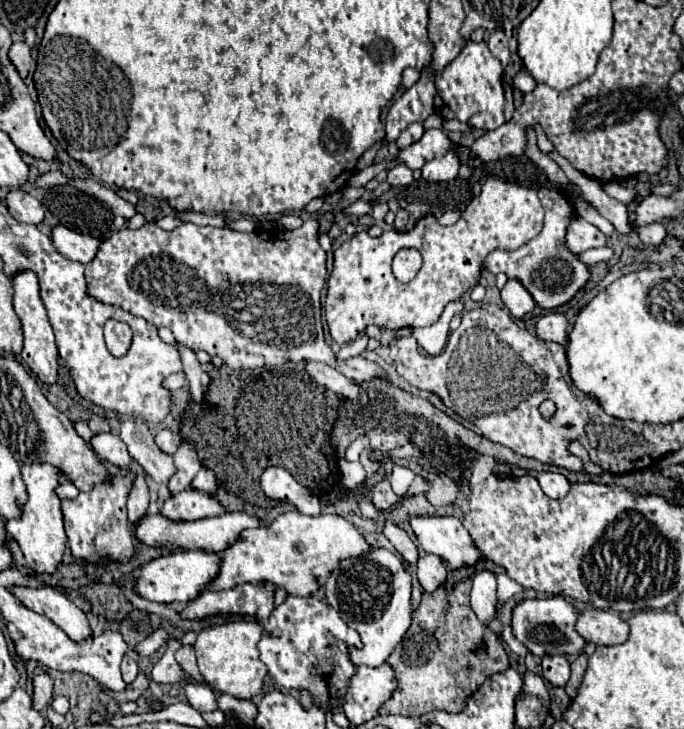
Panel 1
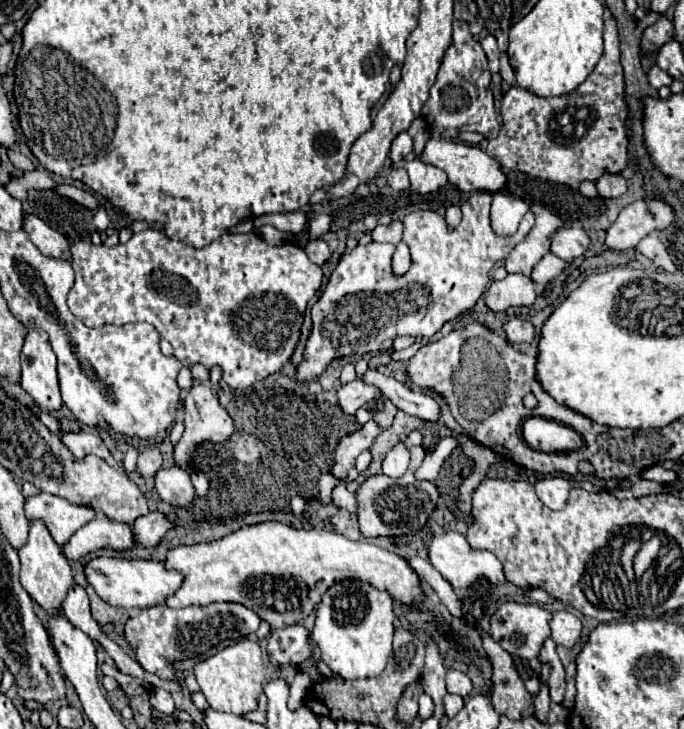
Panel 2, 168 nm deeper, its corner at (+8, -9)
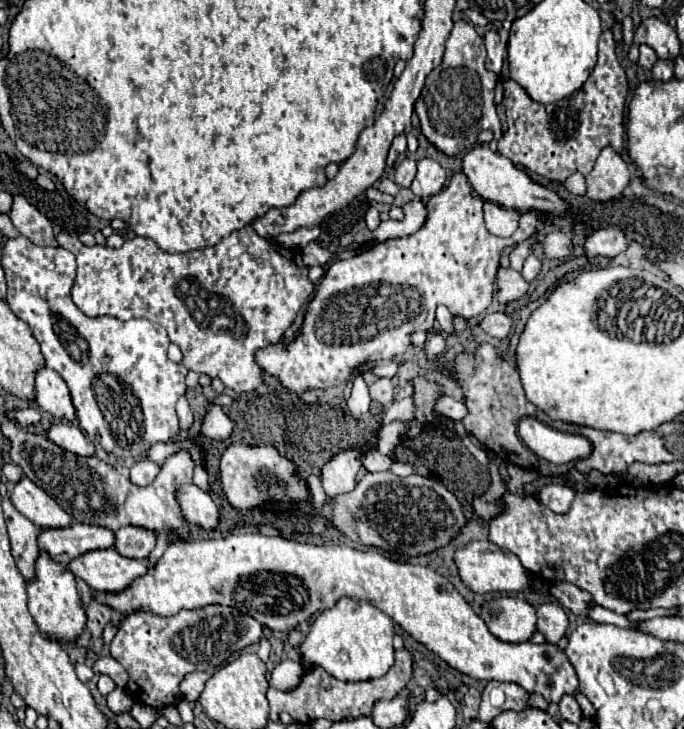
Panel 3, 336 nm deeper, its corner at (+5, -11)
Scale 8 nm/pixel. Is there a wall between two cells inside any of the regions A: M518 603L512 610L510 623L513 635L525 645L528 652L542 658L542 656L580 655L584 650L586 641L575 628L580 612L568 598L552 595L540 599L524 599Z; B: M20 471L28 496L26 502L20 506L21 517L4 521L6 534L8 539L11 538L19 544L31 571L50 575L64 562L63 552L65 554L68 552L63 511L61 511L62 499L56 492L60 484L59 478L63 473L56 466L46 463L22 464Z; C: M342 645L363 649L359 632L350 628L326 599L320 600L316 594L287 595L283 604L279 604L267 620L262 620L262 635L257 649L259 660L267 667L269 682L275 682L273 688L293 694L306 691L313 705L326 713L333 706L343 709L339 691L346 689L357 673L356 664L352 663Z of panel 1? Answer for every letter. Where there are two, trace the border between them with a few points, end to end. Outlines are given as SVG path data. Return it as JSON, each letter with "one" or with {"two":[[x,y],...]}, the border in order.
{"A":"one","B":"one","C":"one"}

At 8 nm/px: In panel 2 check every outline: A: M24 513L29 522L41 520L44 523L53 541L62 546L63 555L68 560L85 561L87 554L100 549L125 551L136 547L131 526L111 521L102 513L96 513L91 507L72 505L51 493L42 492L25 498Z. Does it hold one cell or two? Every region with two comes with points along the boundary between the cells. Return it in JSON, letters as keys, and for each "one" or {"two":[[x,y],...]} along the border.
{"A":{"two":[[98,513],[79,528],[61,545]]}}

